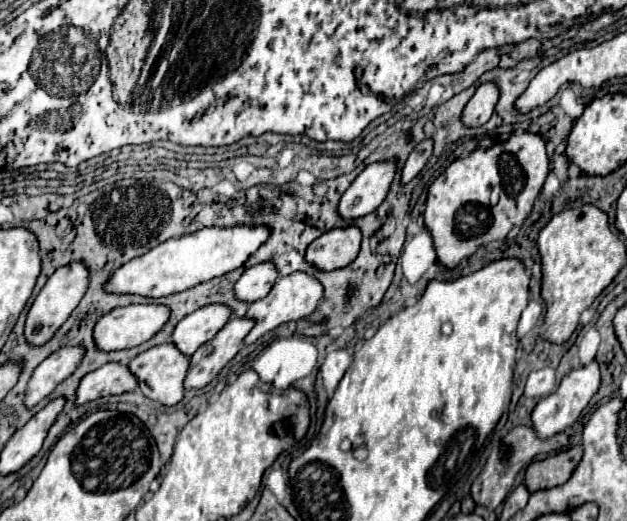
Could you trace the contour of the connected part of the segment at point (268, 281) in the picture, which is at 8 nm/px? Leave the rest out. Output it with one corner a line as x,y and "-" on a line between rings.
271,263
253,265
253,267
245,269
245,273
235,283
235,287
233,287
235,297
245,303
259,301
271,291
271,287
275,285
277,279
279,279
279,271

